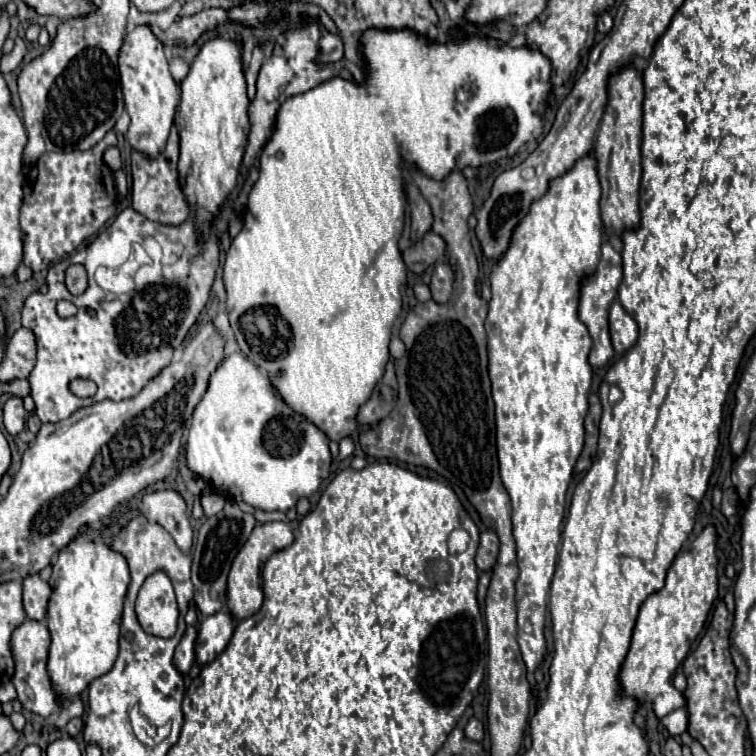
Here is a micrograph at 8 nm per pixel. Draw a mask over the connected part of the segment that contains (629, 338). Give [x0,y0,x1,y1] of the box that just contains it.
[610,301,638,355]

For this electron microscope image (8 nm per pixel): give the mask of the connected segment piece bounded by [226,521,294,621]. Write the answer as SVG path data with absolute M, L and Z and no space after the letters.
M274 521L274 523L262 523L256 525L254 531L250 533L250 537L246 539L246 543L240 547L240 551L236 553L230 573L228 573L228 589L226 589L226 607L230 611L230 615L238 621L252 617L254 613L260 611L262 607L262 587L260 587L260 569L262 565L268 561L268 557L282 549L288 547L294 541L294 533L290 529L290 525L282 523L282 521Z

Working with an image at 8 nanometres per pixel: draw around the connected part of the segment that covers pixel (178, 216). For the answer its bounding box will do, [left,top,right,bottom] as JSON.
[132,127,190,225]

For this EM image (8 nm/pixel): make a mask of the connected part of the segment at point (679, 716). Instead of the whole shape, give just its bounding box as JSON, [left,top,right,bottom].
[662,707,688,735]

